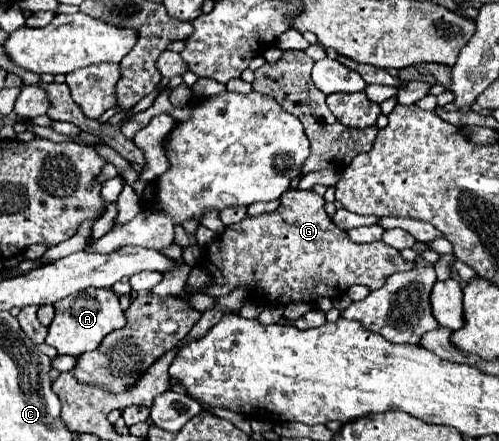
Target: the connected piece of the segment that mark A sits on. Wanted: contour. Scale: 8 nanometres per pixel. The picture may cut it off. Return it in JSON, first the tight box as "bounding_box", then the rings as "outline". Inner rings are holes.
{"bounding_box":[47,288,125,356],"outline":[[[87,288],[83,292],[79,292],[73,298],[71,304],[71,296],[59,300],[55,304],[55,318],[49,324],[49,334],[47,334],[47,344],[57,348],[59,354],[69,354],[69,356],[81,356],[85,352],[95,350],[101,340],[113,332],[125,326],[125,314],[119,306],[119,296],[113,290],[107,288]]]}

